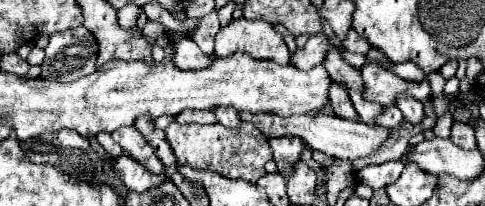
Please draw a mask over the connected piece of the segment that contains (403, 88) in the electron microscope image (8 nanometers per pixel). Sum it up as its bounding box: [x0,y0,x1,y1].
[361,62,431,106]

